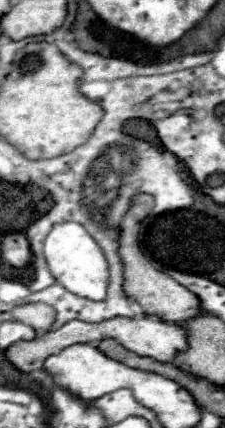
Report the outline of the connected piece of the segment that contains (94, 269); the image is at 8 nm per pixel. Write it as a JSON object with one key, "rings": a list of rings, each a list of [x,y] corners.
{"rings":[[[66,221],[54,225],[44,241],[44,257],[54,279],[70,293],[92,301],[102,301],[102,297],[106,297],[108,269],[106,269],[104,253],[80,223]]]}

